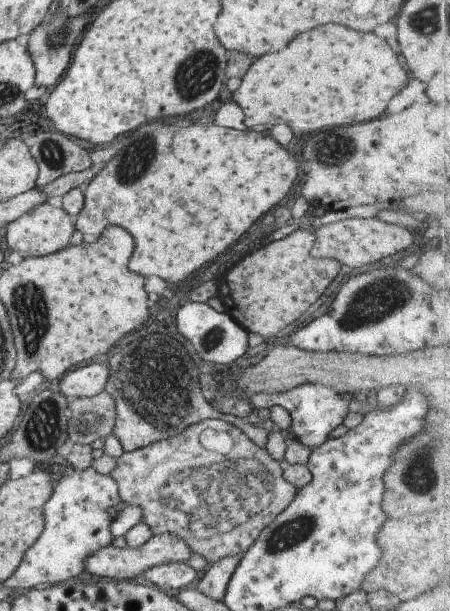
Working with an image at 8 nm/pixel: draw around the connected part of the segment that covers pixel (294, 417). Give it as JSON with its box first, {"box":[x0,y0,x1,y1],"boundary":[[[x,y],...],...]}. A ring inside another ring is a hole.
{"box":[248,383,362,452],"boundary":[[[301,383],[300,385],[290,388],[288,391],[280,393],[253,393],[248,396],[248,402],[252,406],[254,412],[271,406],[281,406],[287,410],[291,417],[291,432],[293,438],[297,439],[302,445],[308,447],[310,452],[317,448],[323,441],[326,441],[329,432],[339,426],[345,415],[347,414],[347,404],[351,400],[357,398],[362,399],[362,393],[359,391],[347,391],[340,393],[331,387],[316,385],[315,383]]]}

